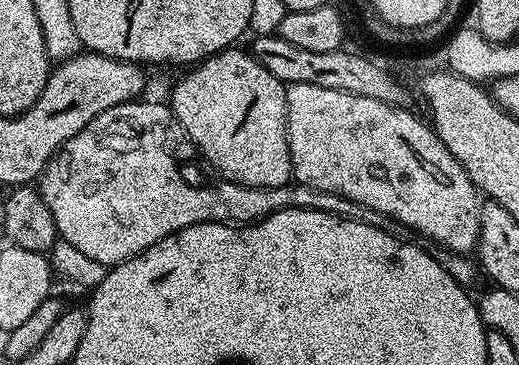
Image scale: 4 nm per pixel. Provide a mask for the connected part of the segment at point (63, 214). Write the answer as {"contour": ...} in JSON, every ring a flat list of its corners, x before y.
{"contour":[[144,100,115,105,90,119,90,123,86,123,78,135,71,137,49,159,38,178,42,199,46,207,50,207,50,215,54,215,59,240,76,247,83,255,105,267,123,265,130,258,141,256,146,247,154,247,154,243,166,239,166,235,208,221,208,215,192,215,190,211,184,211,182,207,186,205,176,205,176,197,156,195,156,187,160,185,156,167,162,167,164,161,170,163,170,159,164,157,166,153,160,153,158,157,158,151,170,149,174,143,182,143,186,134,167,104]]}

